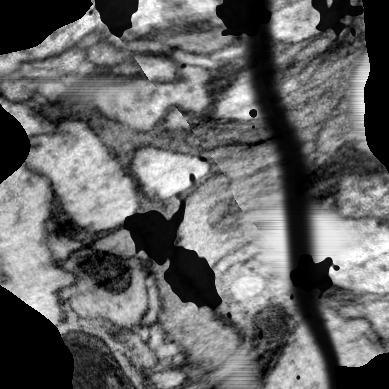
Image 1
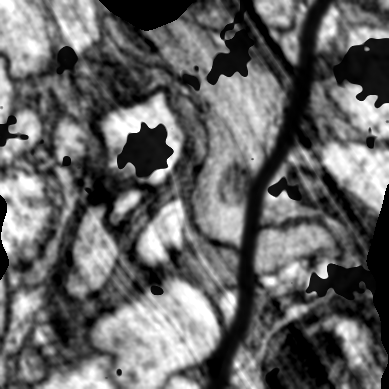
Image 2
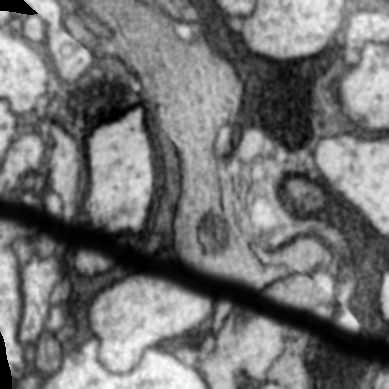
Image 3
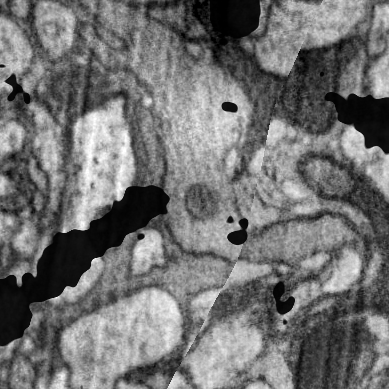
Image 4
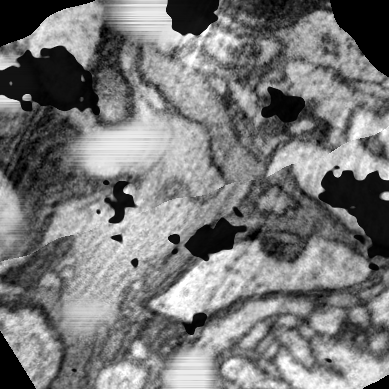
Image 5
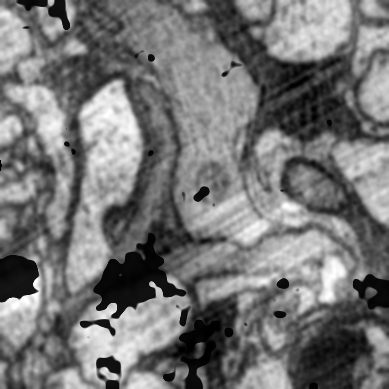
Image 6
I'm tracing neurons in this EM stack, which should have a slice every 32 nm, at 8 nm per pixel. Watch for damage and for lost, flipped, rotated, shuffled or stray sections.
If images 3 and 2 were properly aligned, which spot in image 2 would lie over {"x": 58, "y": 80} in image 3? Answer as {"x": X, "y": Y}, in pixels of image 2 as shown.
{"x": 59, "y": 41}

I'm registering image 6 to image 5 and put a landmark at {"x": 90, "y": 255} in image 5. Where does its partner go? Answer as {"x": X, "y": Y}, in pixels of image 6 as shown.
{"x": 209, "y": 57}

